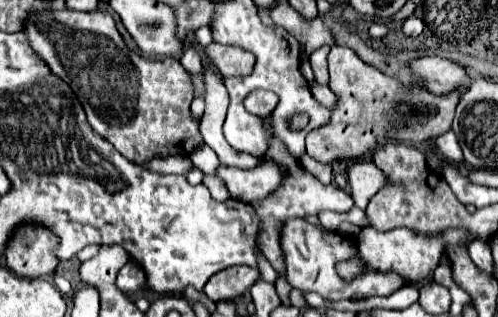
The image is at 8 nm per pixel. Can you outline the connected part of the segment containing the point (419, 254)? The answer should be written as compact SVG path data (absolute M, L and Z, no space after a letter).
M370 227L362 229L362 233L356 237L356 247L358 247L358 257L342 261L336 265L338 275L344 281L352 281L358 275L364 275L368 271L382 271L382 273L398 273L404 279L404 287L410 285L426 285L432 281L434 269L438 267L438 255L442 255L443 248L447 244L459 245L471 242L469 233L465 229L448 229L438 235L438 241L426 241L424 237L418 237L414 233L408 233L408 229L394 229L390 233L378 233Z

